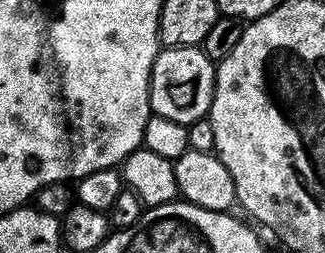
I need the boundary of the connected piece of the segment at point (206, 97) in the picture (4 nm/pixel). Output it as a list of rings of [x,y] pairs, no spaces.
[[[162,47],[152,65],[150,78],[150,109],[153,114],[168,117],[168,121],[180,121],[187,125],[207,118],[214,96],[215,60],[209,59],[201,47]]]

